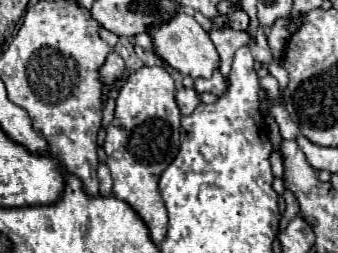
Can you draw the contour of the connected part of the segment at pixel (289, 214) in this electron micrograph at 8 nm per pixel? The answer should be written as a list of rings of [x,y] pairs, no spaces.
[[[290,190],[284,192],[284,200],[286,200],[286,212],[284,212],[280,220],[279,232],[288,225],[288,220],[292,220],[292,218],[298,214],[298,202],[296,202],[296,196],[294,196]]]

